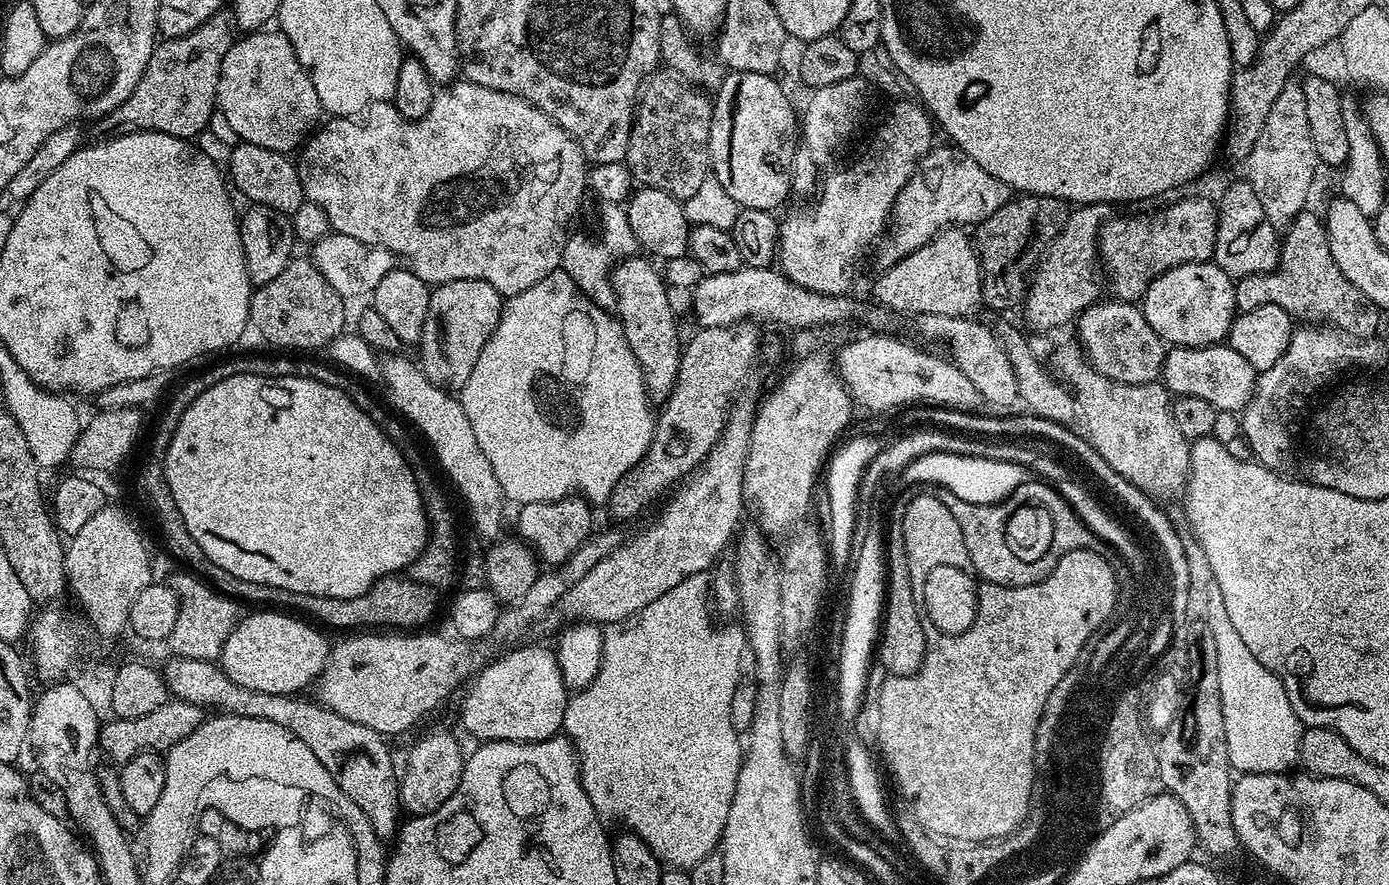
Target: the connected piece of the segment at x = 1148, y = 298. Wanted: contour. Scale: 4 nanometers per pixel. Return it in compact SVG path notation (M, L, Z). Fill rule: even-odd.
M1207 260L1174 266L1158 278L1154 278L1154 282L1150 282L1150 286L1144 291L1142 307L1146 322L1154 326L1154 334L1158 334L1165 345L1177 348L1205 348L1211 344L1221 343L1227 337L1232 321L1238 315L1233 277L1226 275L1215 262Z

